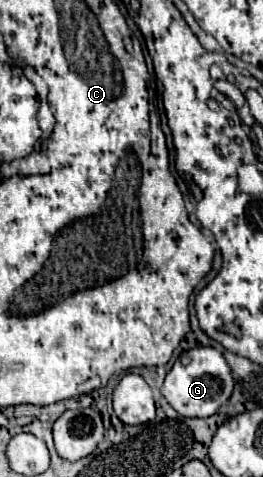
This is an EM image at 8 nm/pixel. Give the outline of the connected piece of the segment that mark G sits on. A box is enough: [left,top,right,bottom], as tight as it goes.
[160,347,234,417]

